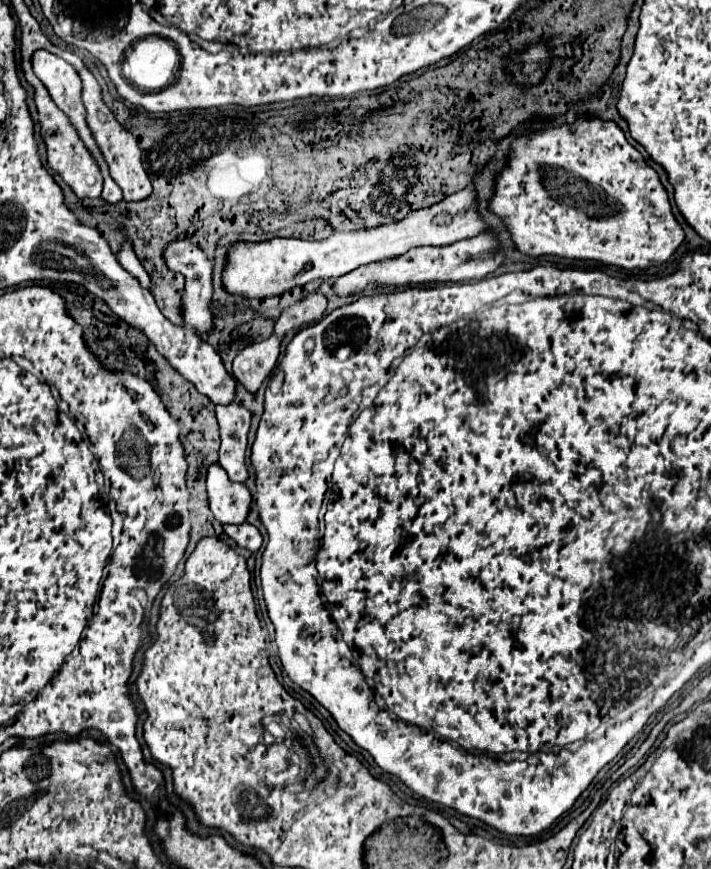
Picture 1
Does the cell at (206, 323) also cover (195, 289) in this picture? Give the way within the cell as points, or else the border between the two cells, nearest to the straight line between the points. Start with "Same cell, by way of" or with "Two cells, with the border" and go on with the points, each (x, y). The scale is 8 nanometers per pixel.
Same cell, by way of (199, 316)

